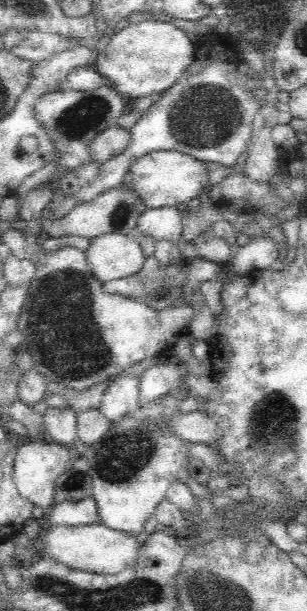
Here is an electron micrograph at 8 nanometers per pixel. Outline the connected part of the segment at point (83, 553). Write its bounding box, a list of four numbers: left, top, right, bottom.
[38,522,139,575]

